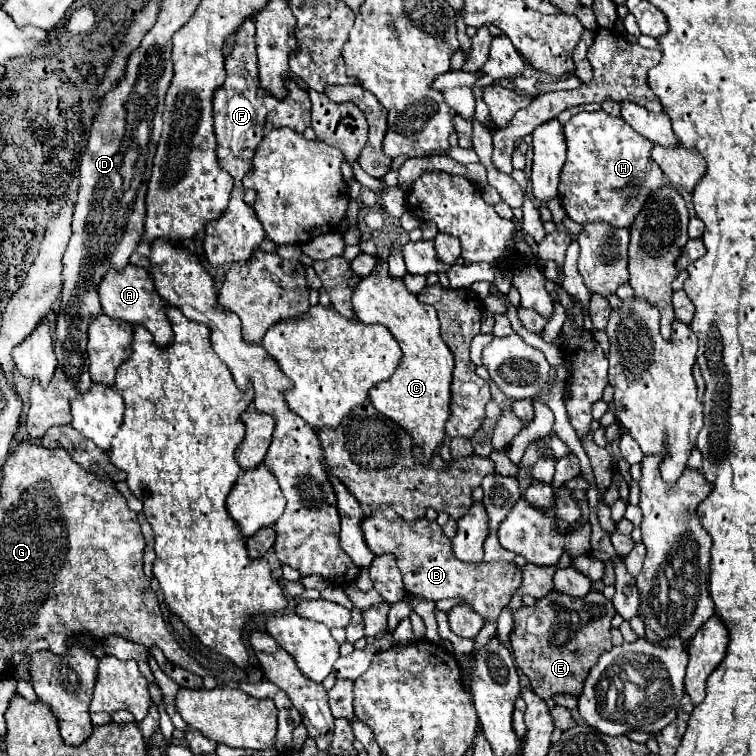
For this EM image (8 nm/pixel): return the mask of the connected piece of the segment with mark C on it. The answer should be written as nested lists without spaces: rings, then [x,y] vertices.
[[[379,260],[377,268],[371,276],[363,278],[357,284],[357,288],[353,292],[353,310],[355,310],[355,316],[363,324],[381,324],[381,326],[389,328],[403,350],[403,358],[401,358],[397,370],[393,372],[393,376],[385,382],[375,384],[369,392],[369,400],[383,416],[387,416],[389,420],[395,420],[395,424],[399,424],[405,432],[409,432],[409,436],[413,438],[415,460],[429,466],[429,462],[433,460],[433,456],[437,454],[437,450],[441,448],[441,444],[447,438],[445,424],[451,418],[451,380],[453,380],[453,354],[447,348],[447,344],[441,340],[437,312],[433,306],[421,304],[417,300],[417,296],[405,288],[401,278],[391,278],[387,272],[387,262],[383,262],[383,260]]]

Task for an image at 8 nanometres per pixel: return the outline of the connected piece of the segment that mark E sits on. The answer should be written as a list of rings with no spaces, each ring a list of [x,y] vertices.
[[[551,590],[545,598],[537,600],[535,606],[525,606],[515,612],[513,622],[515,628],[511,632],[511,648],[515,656],[515,664],[529,676],[533,690],[539,698],[547,700],[551,694],[573,694],[579,696],[583,690],[583,680],[599,660],[603,652],[613,648],[611,644],[611,618],[615,616],[613,602],[607,600],[601,592],[589,592],[583,600],[571,598],[567,594],[559,594]]]

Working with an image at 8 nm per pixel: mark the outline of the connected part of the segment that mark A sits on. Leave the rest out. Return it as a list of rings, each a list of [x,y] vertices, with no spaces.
[[[127,264],[123,272],[109,270],[99,284],[99,296],[101,296],[103,312],[107,316],[129,322],[129,324],[143,324],[153,334],[157,346],[169,346],[169,342],[173,338],[173,330],[171,330],[171,322],[167,318],[167,304],[159,296],[157,288],[153,284],[153,278],[145,268]]]

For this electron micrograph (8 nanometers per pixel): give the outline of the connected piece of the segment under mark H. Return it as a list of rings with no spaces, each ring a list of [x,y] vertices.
[[[579,112],[565,124],[565,140],[567,140],[567,160],[559,178],[559,200],[567,210],[567,216],[573,222],[589,224],[589,222],[605,222],[615,228],[631,228],[635,216],[639,216],[647,198],[659,188],[667,186],[663,170],[651,160],[651,142],[643,140],[623,118],[613,118],[599,112]]]

